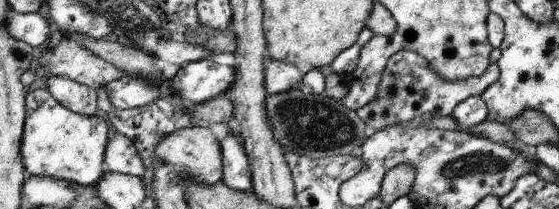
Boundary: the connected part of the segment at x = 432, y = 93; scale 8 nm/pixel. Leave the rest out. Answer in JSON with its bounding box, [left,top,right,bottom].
[356,50,499,132]

